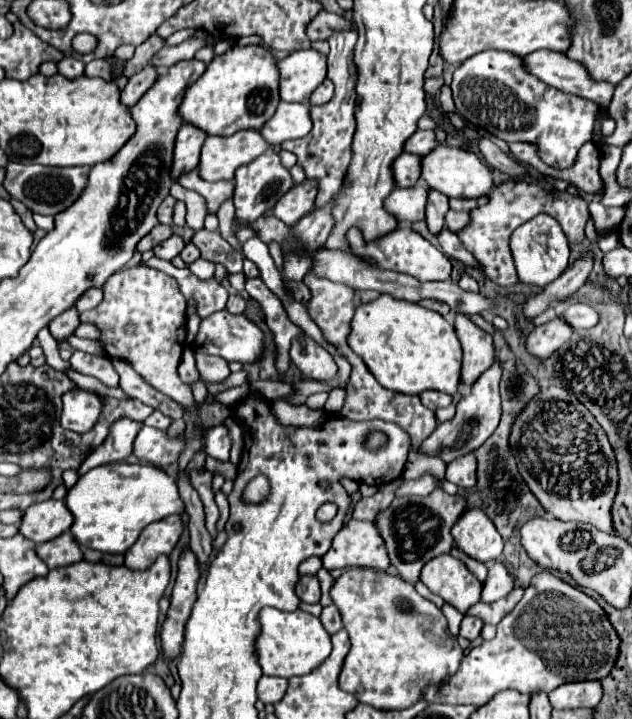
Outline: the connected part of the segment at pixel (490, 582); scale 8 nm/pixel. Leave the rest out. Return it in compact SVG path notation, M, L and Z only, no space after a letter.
M502 562L488 564L488 578L482 590L482 602L496 602L504 598L516 584L516 576Z

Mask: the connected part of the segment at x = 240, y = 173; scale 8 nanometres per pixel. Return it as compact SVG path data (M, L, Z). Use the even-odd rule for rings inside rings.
M270 148L262 156L258 156L254 162L240 166L234 176L234 206L236 206L236 218L244 222L254 222L260 218L266 210L272 210L274 204L292 188L290 172L280 164L278 154Z

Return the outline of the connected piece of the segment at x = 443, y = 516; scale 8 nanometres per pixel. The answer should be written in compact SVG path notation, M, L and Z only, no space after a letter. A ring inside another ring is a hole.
M436 488L428 496L408 496L408 498L398 496L392 500L392 504L386 510L380 510L376 514L374 524L384 540L386 552L390 556L390 564L398 570L398 576L404 582L416 586L422 566L428 560L440 554L448 554L452 550L454 542L450 530L466 510L468 510L468 502L464 496L460 494L450 496L442 488Z

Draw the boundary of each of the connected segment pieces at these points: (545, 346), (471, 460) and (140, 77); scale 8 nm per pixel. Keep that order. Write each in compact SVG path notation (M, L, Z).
M556 316L554 320L530 332L526 340L526 350L536 358L544 360L550 354L554 354L570 336L572 336L572 326L568 326L568 322L564 322L562 316Z
M468 454L464 458L456 458L456 462L448 464L446 480L454 482L460 488L472 488L476 484L476 458Z
M146 66L144 70L140 70L136 76L132 76L128 80L128 84L124 86L122 90L122 96L120 100L126 104L126 106L134 106L144 92L148 92L152 88L152 84L158 80L158 70L154 66Z

